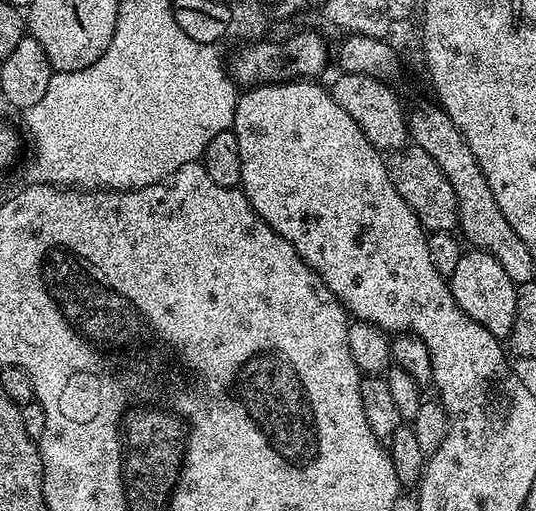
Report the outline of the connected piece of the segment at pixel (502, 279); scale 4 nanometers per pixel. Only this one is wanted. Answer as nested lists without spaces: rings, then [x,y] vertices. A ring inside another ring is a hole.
[[[471,248],[463,252],[460,263],[456,263],[456,271],[452,271],[449,277],[450,290],[456,299],[456,303],[484,331],[488,331],[493,337],[499,339],[509,338],[512,327],[516,323],[516,291],[518,286],[508,279],[504,267],[492,259],[484,251]]]

